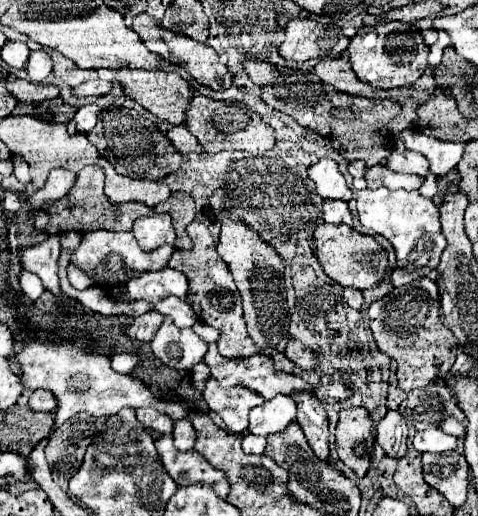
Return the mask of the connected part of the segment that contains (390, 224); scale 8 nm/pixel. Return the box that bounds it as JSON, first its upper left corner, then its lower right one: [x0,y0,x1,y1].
[357,189,447,285]

